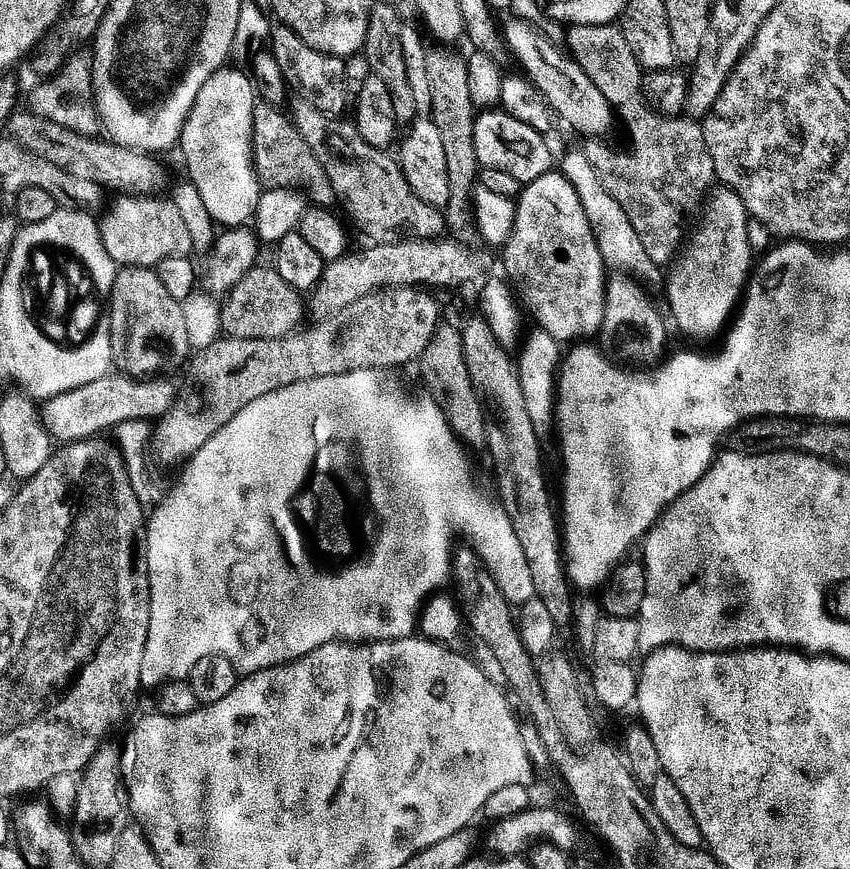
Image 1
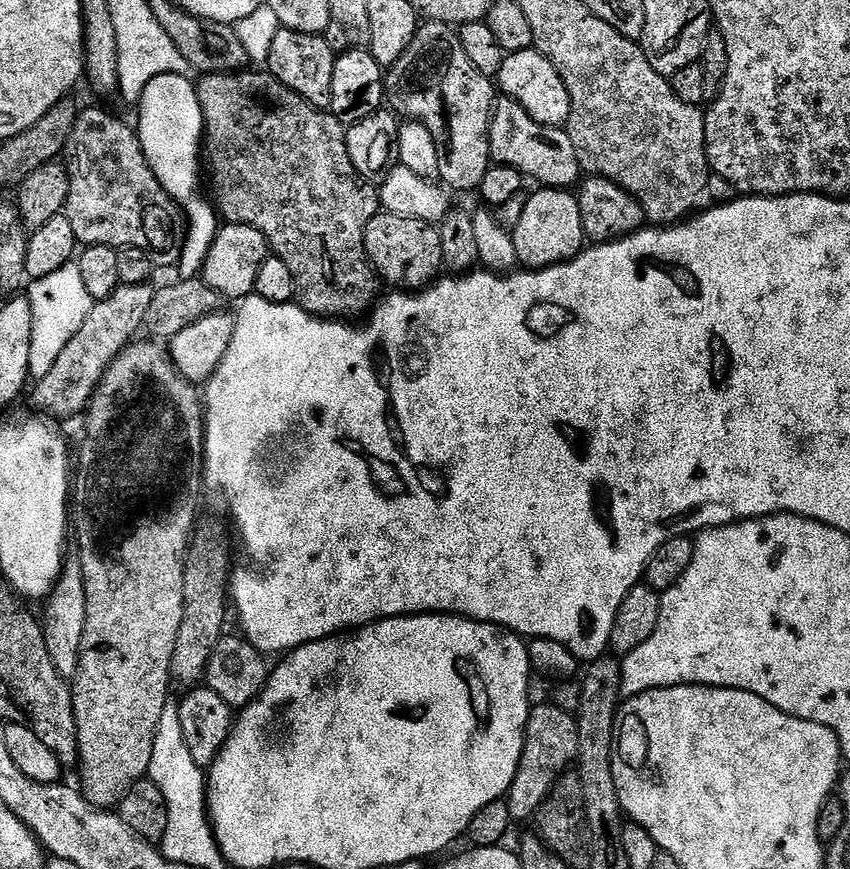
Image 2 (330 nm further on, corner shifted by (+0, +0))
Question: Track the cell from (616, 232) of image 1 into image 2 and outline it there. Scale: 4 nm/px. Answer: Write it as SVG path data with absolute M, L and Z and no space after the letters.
M515 98L497 99L489 142L492 146L493 161L514 166L524 173L525 177L532 179L533 176L534 179L541 180L541 185L568 190L573 187L572 183L575 185L581 179L582 152L573 140L571 131L563 127L550 128L547 124L538 123Z

